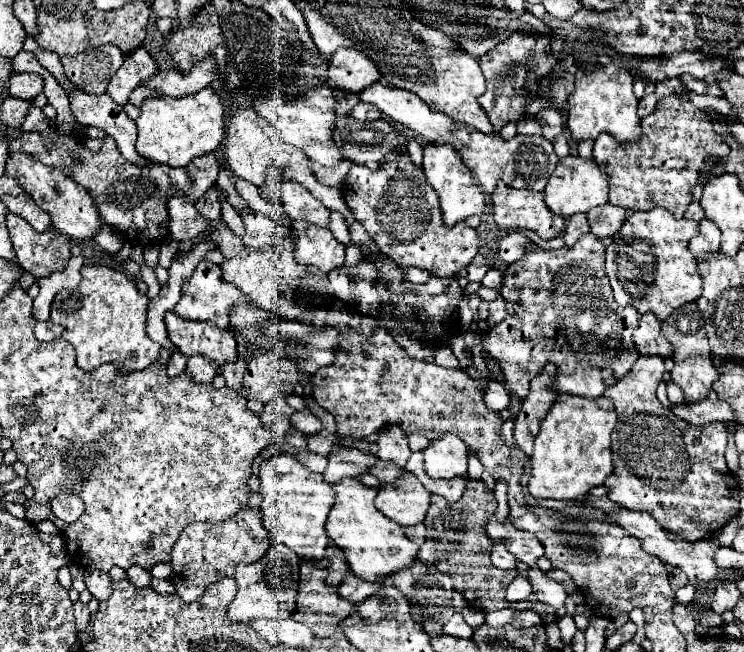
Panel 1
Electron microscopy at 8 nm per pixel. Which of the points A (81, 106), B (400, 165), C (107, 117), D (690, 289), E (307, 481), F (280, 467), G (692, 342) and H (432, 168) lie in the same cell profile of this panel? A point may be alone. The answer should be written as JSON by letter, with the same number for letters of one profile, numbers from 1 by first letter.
{"A":1,"B":2,"C":1,"D":3,"E":4,"F":4,"G":5,"H":6}

